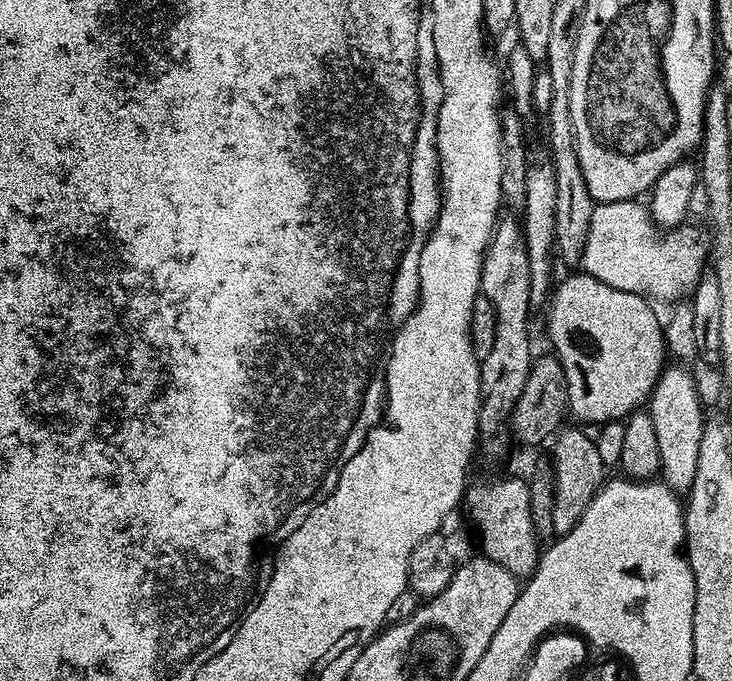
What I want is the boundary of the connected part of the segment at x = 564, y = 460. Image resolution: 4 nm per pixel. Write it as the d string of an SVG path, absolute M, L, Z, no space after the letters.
M561 427L551 441L552 446L552 489L554 490L554 522L552 531L556 534L563 534L574 530L578 518L590 506L594 494L600 489L606 479L606 465L602 457L598 455L598 446L591 435L583 432L585 429Z

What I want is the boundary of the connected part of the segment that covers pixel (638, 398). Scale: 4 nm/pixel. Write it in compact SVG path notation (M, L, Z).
M579 274L580 276L568 276L564 281L557 283L551 289L550 303L546 308L548 314L548 340L552 343L551 351L560 360L562 370L565 371L566 386L568 387L568 405L571 415L577 416L585 425L593 424L599 426L606 424L610 420L623 421L633 412L637 411L651 397L661 372L666 367L666 345L665 345L665 329L662 327L662 320L656 317L656 312L651 308L653 305L649 303L645 297L639 296L637 292L627 292L626 290L614 290L614 286L606 286L606 282L598 282L598 278L587 274Z

